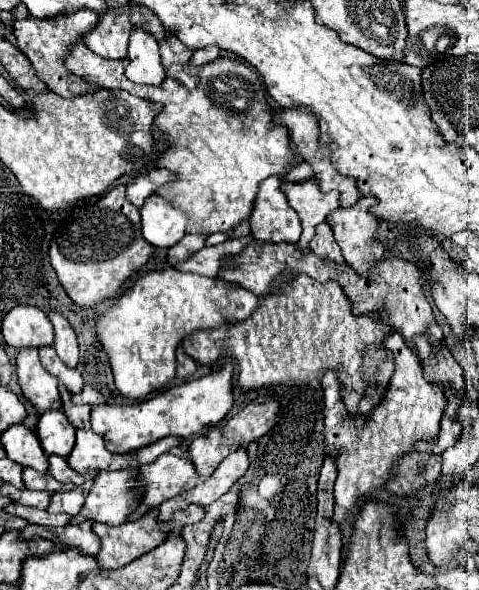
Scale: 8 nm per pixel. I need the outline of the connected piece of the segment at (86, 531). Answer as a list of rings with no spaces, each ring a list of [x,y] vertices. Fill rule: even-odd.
[[[85,520],[77,526],[69,524],[65,528],[47,528],[47,526],[29,524],[25,530],[19,532],[19,536],[23,540],[47,538],[55,544],[65,544],[65,546],[71,546],[71,548],[79,548],[83,554],[95,556],[99,552],[99,540],[97,540],[97,534],[91,530],[91,526],[93,526],[93,522],[89,522],[89,520]]]

